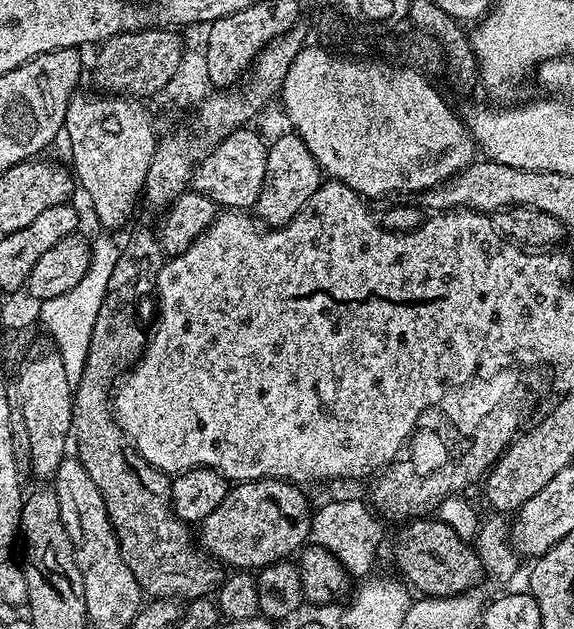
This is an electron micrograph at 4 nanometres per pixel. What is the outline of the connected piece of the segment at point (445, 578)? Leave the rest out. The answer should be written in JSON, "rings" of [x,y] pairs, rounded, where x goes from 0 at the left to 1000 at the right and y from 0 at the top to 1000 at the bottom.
{"rings":[[[721,824],[704,835],[692,859],[692,903],[728,935],[735,949],[801,948],[841,916],[841,898],[826,866],[796,852],[767,824]]]}

